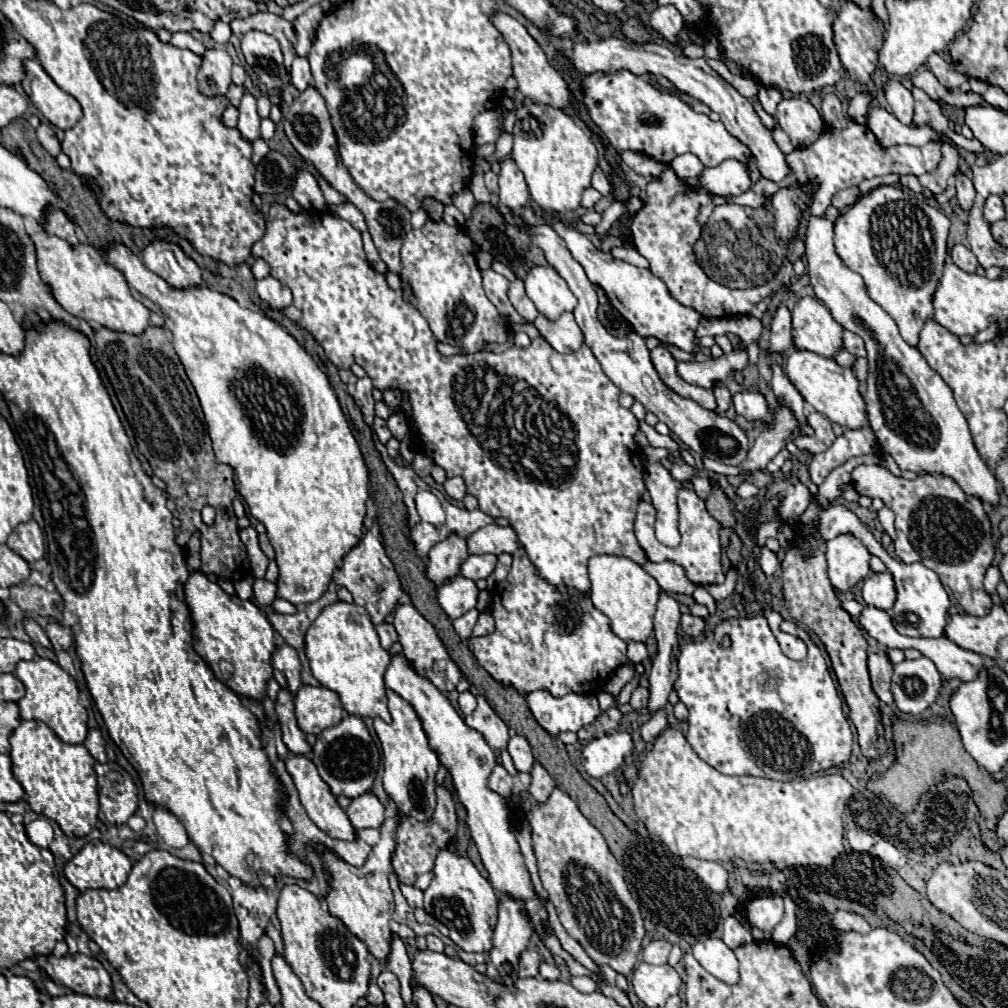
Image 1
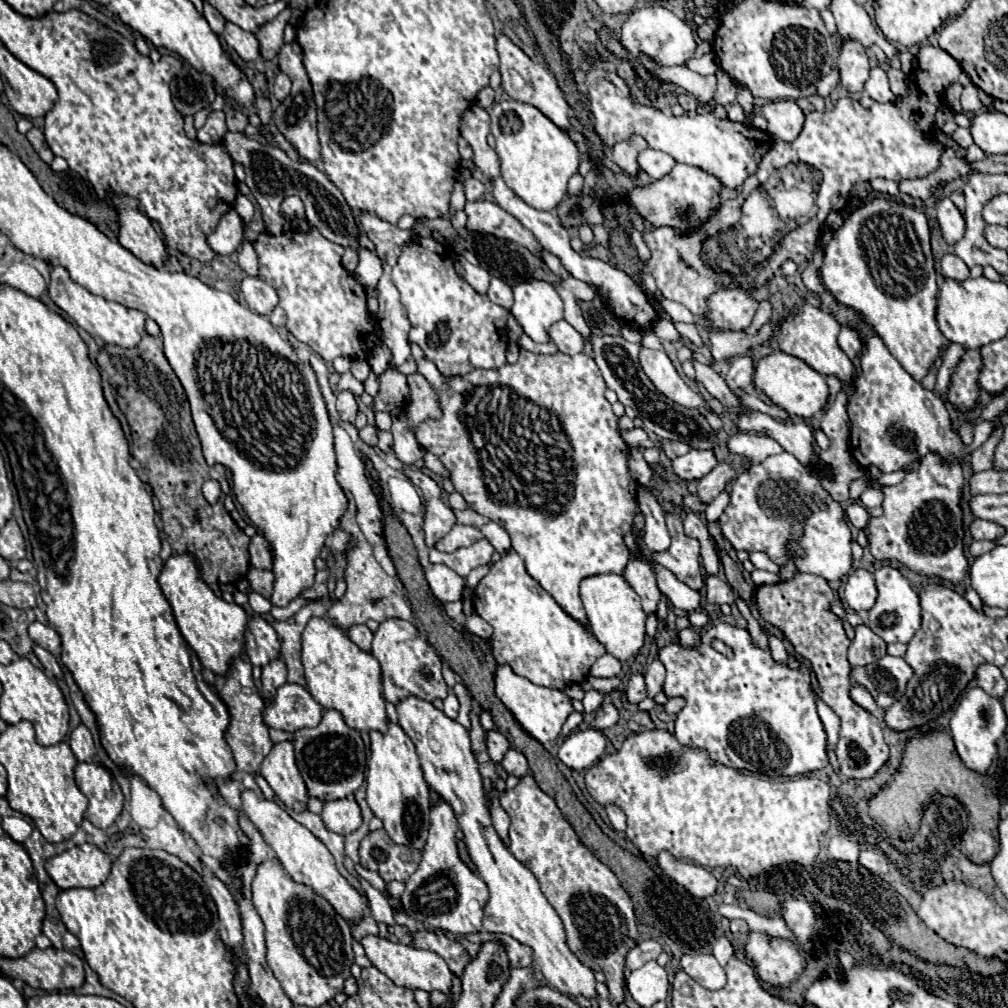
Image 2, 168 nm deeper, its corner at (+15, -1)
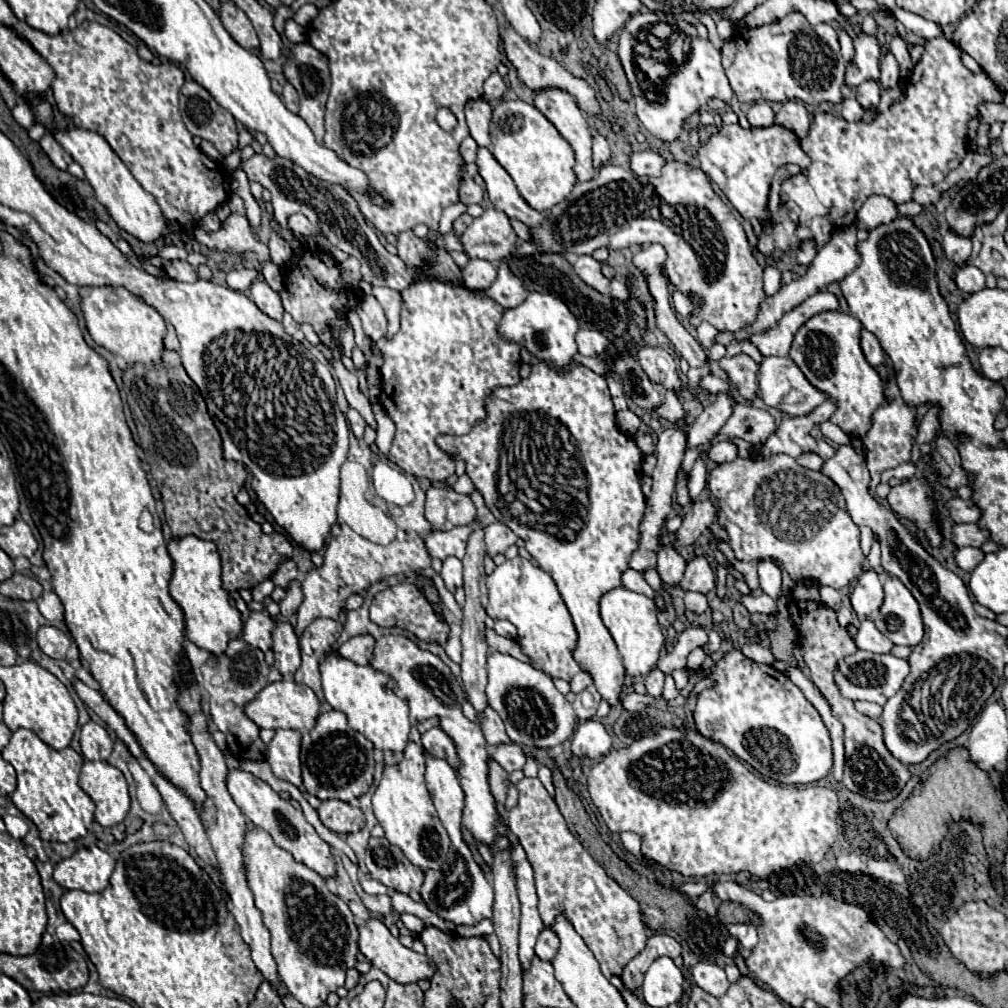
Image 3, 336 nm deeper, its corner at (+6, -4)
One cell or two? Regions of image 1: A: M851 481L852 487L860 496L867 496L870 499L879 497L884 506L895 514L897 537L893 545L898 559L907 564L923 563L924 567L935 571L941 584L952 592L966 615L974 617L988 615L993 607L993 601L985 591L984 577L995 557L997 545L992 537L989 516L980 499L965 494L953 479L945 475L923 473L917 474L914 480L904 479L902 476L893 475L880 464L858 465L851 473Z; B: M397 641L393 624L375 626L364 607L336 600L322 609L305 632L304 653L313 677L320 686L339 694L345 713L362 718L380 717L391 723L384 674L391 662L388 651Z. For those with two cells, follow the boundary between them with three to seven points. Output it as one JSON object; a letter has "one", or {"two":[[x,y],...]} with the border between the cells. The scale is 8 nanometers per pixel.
{"A":"one","B":{"two":[[375,626],[380,645],[387,652]]}}

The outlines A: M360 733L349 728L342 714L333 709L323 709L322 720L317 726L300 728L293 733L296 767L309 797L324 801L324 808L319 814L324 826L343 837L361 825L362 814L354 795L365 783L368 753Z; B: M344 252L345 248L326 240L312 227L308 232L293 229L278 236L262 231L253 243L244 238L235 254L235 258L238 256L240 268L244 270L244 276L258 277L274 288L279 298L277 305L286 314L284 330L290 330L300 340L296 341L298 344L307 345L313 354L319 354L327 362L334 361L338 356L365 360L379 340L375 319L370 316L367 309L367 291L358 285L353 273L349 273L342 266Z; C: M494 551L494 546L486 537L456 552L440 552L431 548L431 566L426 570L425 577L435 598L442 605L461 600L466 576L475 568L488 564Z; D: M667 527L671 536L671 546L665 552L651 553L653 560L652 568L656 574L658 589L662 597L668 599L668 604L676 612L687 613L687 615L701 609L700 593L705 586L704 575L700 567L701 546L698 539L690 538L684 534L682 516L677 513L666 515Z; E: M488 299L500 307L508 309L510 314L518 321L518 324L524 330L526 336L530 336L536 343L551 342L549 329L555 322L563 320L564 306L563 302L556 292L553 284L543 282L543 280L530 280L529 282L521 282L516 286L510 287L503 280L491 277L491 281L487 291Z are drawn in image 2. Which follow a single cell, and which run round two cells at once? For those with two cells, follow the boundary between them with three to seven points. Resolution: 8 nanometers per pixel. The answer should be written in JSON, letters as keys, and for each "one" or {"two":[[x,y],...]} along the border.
{"A":{"two":[[353,796],[338,799],[324,801]]},"B":{"two":[[253,243],[258,261],[258,276]]},"C":{"two":[[431,564],[434,562],[445,563],[464,578]]},"D":{"two":[[655,563],[659,563],[669,569],[681,581],[697,591]]},"E":{"two":[[513,287],[513,301],[509,311]]}}

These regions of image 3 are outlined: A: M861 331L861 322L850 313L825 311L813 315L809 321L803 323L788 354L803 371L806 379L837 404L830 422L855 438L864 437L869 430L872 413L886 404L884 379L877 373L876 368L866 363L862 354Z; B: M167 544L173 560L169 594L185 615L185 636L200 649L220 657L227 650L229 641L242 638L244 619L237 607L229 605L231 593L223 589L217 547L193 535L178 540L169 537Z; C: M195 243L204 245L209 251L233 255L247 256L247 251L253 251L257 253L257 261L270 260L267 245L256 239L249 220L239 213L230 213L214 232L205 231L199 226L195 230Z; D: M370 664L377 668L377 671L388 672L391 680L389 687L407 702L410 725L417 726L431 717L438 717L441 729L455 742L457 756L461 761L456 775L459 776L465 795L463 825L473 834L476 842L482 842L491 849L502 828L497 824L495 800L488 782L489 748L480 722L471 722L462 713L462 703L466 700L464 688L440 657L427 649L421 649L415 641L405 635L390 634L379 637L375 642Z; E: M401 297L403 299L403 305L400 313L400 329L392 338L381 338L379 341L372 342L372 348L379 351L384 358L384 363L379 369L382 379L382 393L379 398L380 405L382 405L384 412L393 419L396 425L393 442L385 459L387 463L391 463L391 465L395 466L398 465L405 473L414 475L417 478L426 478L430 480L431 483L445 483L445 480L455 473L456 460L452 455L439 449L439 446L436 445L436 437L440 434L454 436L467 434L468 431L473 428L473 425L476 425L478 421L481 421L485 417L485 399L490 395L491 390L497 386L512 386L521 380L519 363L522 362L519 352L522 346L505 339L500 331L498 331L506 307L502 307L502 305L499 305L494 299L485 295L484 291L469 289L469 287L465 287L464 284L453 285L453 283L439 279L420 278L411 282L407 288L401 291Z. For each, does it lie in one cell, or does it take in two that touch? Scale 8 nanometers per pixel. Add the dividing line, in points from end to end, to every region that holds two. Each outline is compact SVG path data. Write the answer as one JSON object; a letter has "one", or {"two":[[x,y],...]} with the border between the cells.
{"A":"one","B":"one","C":"one","D":"one","E":"one"}

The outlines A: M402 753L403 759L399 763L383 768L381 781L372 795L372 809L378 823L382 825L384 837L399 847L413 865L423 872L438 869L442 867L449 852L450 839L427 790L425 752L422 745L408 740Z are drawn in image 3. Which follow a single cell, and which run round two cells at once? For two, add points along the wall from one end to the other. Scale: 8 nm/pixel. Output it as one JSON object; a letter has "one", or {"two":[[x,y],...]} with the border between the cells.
{"A":"one"}

